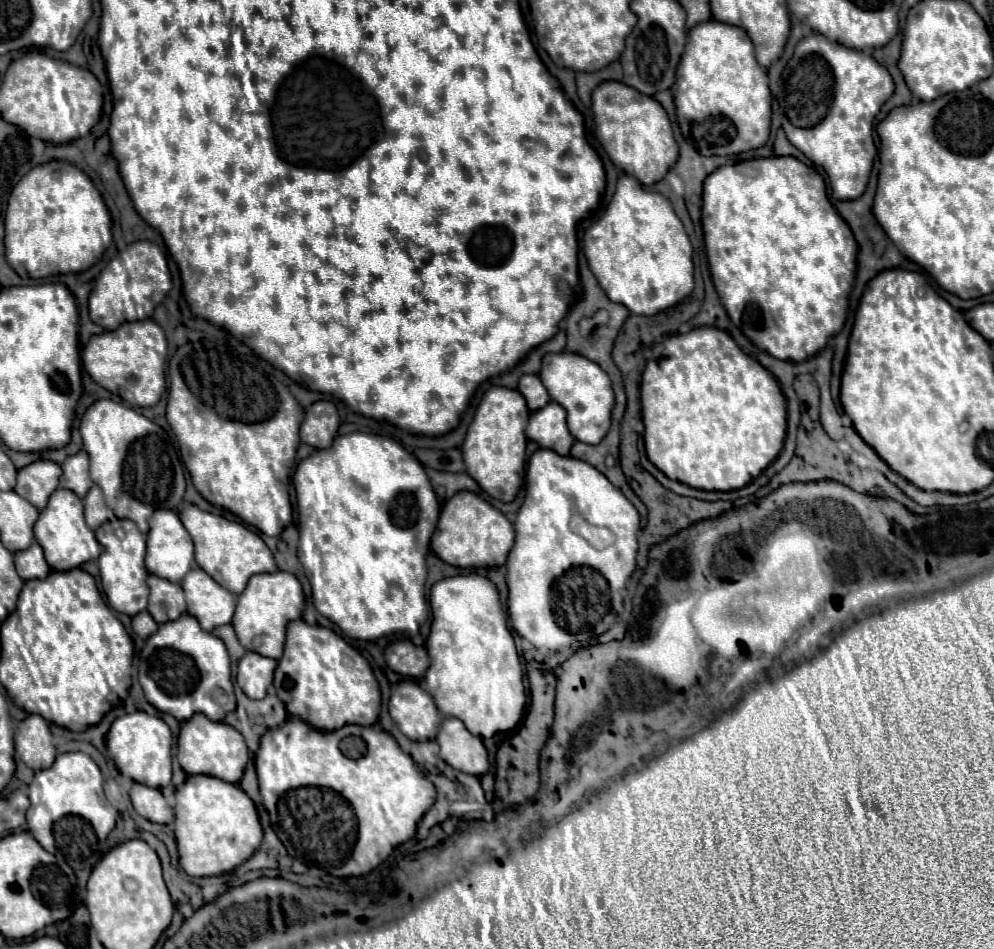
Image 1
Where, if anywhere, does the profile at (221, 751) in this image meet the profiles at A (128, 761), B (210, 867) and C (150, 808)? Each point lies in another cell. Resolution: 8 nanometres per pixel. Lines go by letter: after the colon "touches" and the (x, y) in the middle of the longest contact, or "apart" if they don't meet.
A: touches (174, 745)
B: touches (214, 777)
C: apart

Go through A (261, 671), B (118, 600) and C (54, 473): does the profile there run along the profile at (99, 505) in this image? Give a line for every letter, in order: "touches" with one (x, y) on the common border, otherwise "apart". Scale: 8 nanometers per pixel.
A: apart
B: touches (102, 523)
C: apart

